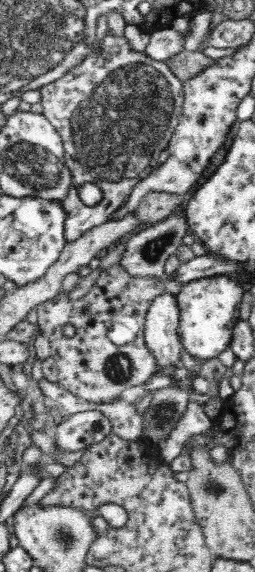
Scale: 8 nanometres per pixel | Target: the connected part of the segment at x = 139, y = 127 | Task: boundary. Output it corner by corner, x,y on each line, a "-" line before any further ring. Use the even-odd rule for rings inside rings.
111,32
101,42
99,50
89,54
83,62
71,67
62,78
41,86
39,90
42,115
61,135
66,153
66,166
73,173
73,186
69,196
61,203
65,213
63,234
66,244
87,234
87,230
101,226
108,216
127,200
133,187
151,169
160,165
159,156
168,148
168,142
183,116
184,84
170,69
167,61
154,60
146,52
135,52
131,42
-
92,182
101,192
101,200
92,206
85,205
79,197
83,184

